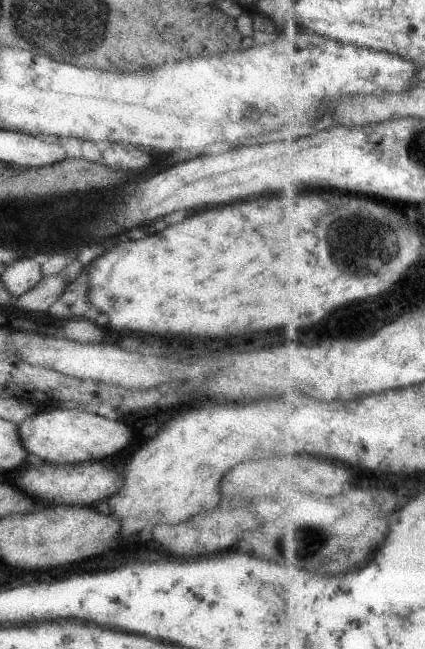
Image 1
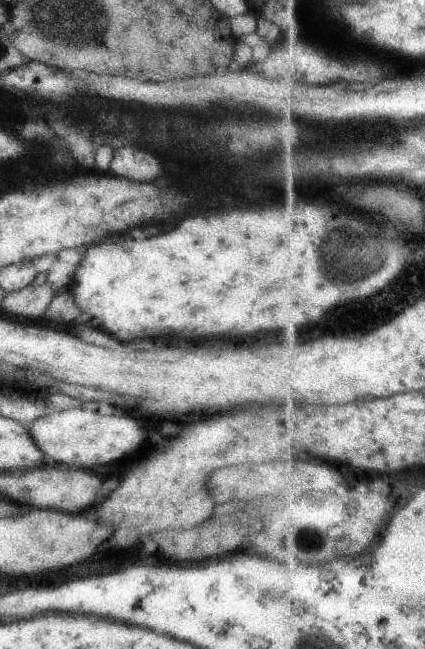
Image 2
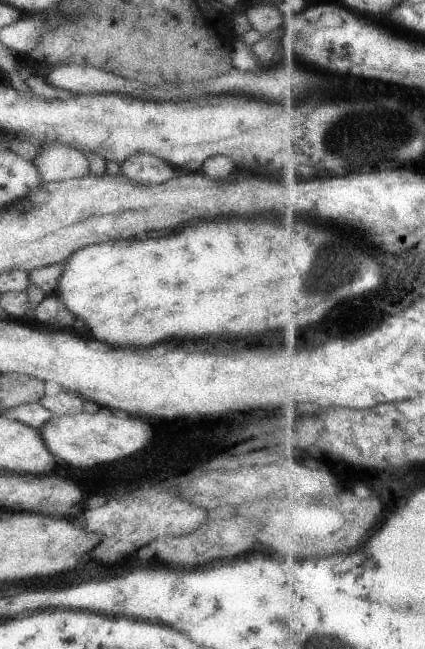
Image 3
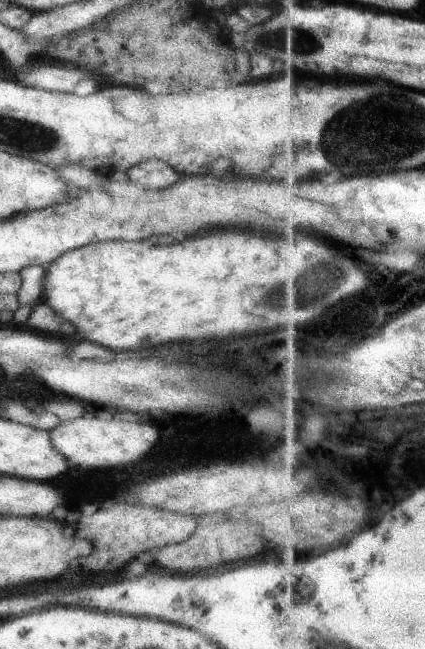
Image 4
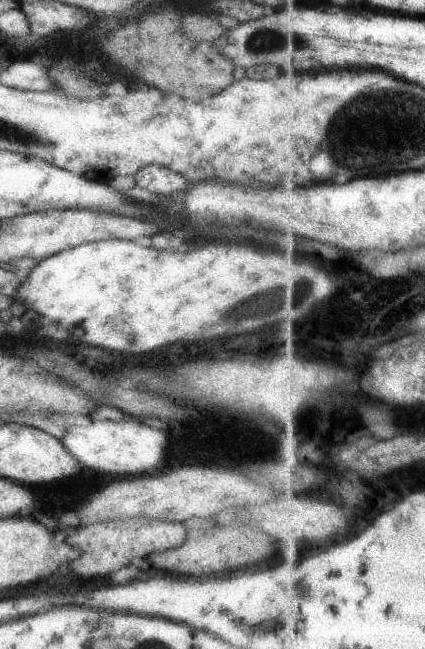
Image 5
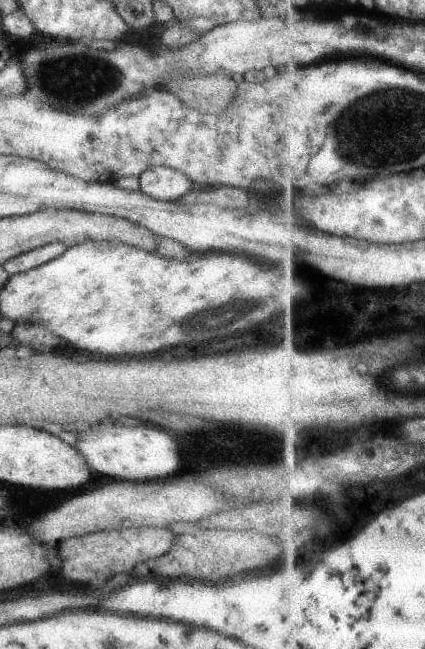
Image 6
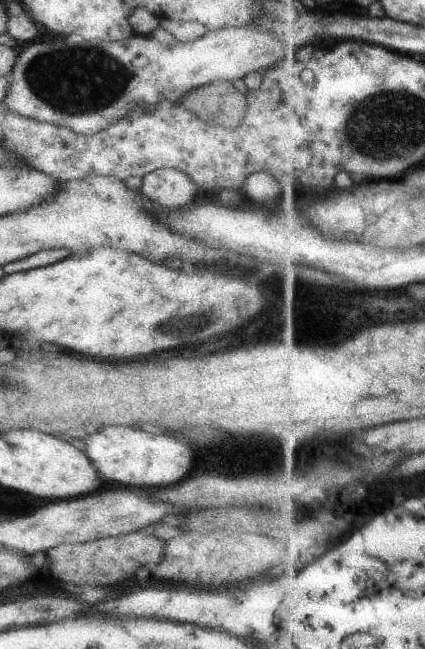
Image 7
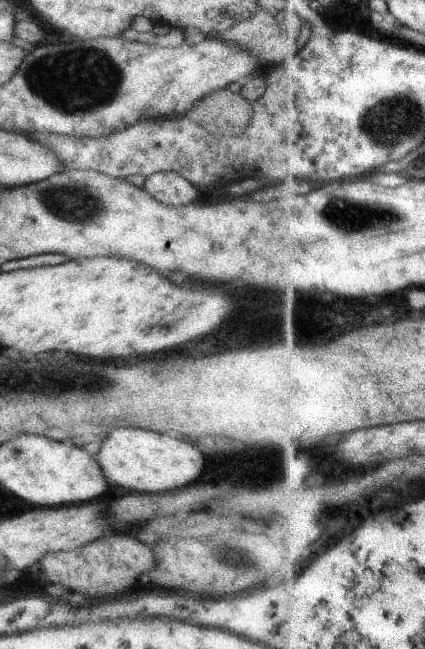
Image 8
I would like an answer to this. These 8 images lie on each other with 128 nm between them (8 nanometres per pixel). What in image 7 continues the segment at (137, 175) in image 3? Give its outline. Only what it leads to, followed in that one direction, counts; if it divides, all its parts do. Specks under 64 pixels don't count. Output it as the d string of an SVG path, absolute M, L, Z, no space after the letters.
M155 169L142 176L140 191L163 209L181 209L199 196L198 186L180 170Z

